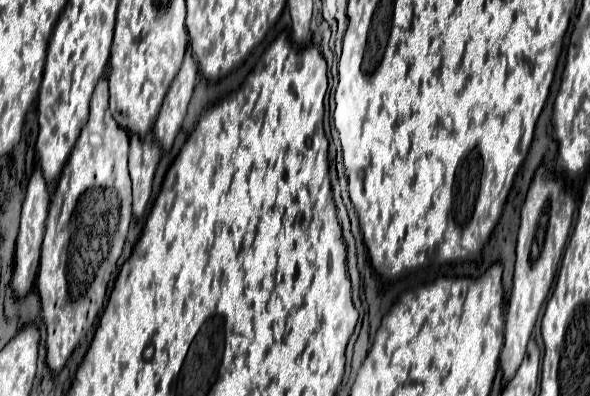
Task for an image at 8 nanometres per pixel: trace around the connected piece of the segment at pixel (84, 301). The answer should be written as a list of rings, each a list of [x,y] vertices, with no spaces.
[[[103,75],[91,99],[89,121],[53,193],[41,251],[37,291],[41,297],[41,315],[47,325],[47,365],[53,375],[59,375],[77,343],[93,327],[105,303],[111,273],[121,257],[123,237],[133,219],[127,153],[129,133],[109,113],[109,87],[107,75]]]

